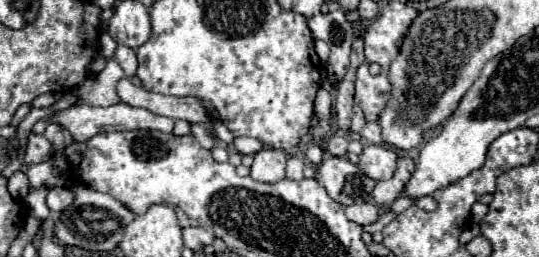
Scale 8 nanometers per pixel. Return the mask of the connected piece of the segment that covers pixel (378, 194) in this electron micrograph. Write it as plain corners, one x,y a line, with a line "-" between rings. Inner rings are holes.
401,158
395,176
393,176
391,180
377,182
377,186
373,188
371,196
375,198
375,202
381,204
381,206
391,206
391,204
395,202
395,198
401,196
405,184
409,182
409,178
411,178
411,174
413,174
413,172
411,172
413,168
415,168
415,166
413,166
413,160
409,160
409,158
-
405,162
411,162
411,164
407,166

